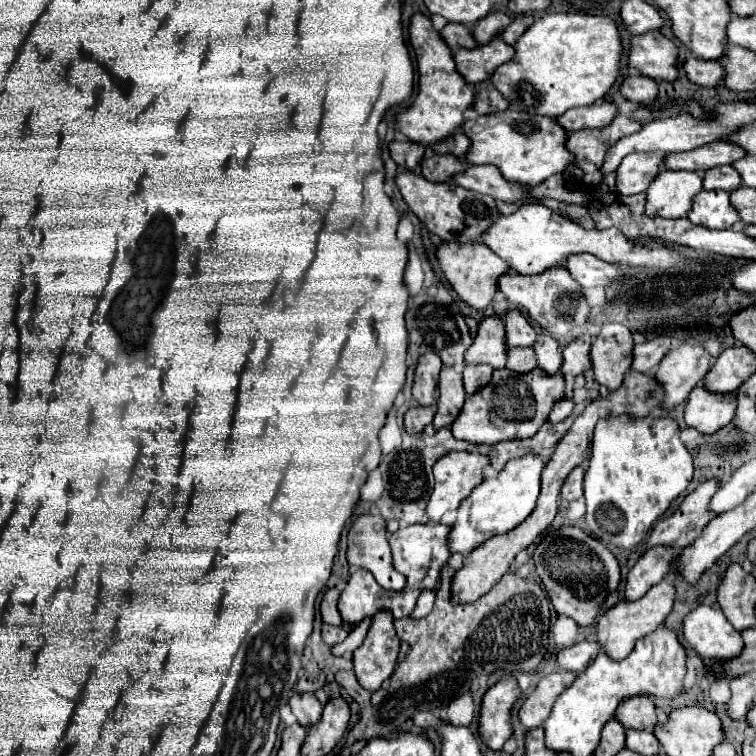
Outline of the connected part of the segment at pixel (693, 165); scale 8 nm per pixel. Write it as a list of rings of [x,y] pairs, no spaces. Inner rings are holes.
[[[710,142],[708,146],[700,146],[690,152],[680,152],[680,154],[668,154],[664,158],[664,166],[668,170],[692,170],[692,172],[704,172],[714,166],[724,166],[732,164],[746,156],[746,152],[728,142]]]

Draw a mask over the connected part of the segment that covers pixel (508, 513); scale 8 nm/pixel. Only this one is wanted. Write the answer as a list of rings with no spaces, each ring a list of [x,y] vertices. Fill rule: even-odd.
[[[526,454],[514,460],[508,460],[506,466],[498,472],[498,476],[484,480],[472,494],[460,504],[458,518],[450,532],[452,552],[468,554],[488,538],[496,534],[506,534],[514,526],[518,526],[536,506],[540,474],[548,460],[542,454]]]

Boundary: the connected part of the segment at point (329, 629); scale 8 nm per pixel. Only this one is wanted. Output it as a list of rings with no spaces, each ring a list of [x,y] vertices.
[[[324,624],[322,626],[322,640],[328,646],[334,646],[334,644],[342,642],[346,636],[348,636],[348,632],[342,626],[330,626],[330,624]]]

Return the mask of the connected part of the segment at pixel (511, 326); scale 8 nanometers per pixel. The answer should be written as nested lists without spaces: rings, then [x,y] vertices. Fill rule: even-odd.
[[[512,308],[504,314],[504,326],[506,326],[506,344],[512,346],[532,346],[536,342],[536,332],[524,318],[524,314],[518,308]]]

